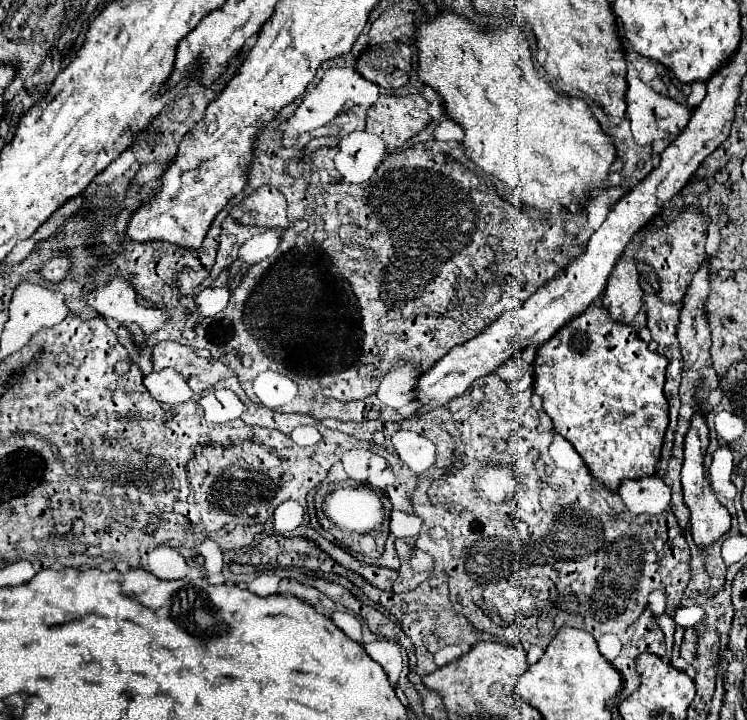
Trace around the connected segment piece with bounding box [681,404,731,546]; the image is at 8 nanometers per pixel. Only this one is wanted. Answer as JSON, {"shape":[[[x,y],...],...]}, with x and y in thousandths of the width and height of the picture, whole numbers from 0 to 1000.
{"shape":[[[933,561],[925,592],[922,592],[922,600],[917,606],[917,642],[914,642],[914,650],[912,650],[912,672],[914,672],[917,700],[925,711],[925,742],[928,742],[930,756],[936,756],[936,758],[946,758],[946,756],[957,753],[979,731],[979,717],[976,717],[973,706],[960,694],[960,689],[957,689],[957,683],[949,672],[946,653],[941,647],[946,622],[949,622],[949,594],[946,594],[946,583],[944,583],[944,569],[941,569],[938,561]]]}

